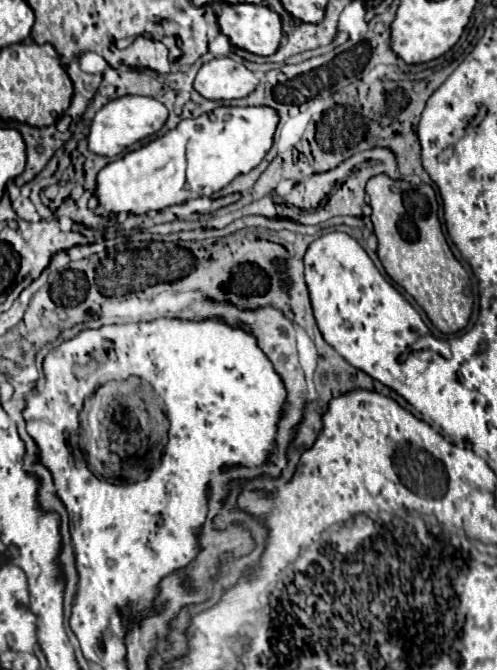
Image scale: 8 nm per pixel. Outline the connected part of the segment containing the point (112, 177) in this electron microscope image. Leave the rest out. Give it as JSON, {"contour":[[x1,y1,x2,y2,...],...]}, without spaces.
{"contour":[[216,107,210,113,204,113,196,119,182,119,176,129,166,135,150,141,148,145,126,153,122,159,108,163,96,179,96,195,100,205,110,213,146,213,152,209,164,209,170,205,184,203,196,197,210,197,216,191,224,189,234,177,250,173,266,153,272,149,274,133,278,127,280,115,272,107]]}

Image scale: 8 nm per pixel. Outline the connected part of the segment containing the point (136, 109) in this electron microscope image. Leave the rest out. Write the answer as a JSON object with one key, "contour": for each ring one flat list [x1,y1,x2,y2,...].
{"contour":[[124,95,118,99,112,99,106,103,94,117,90,135,88,135,88,145,90,151,106,157,116,157,124,151,124,147,134,145,136,141,154,135,168,119,168,109,154,97,142,97,142,95]]}

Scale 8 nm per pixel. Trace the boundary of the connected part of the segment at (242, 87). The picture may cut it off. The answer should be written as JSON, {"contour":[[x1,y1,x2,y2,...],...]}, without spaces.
{"contour":[[216,57,204,63,194,79,194,89,212,101,246,97,256,89,256,85,256,75,242,63,228,57]]}

